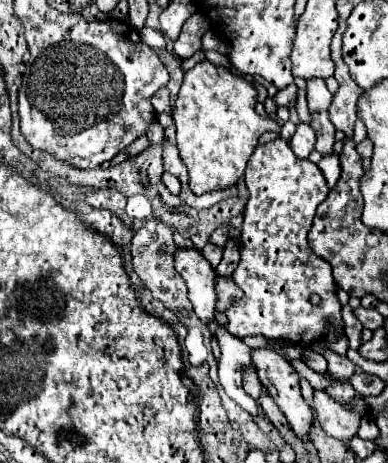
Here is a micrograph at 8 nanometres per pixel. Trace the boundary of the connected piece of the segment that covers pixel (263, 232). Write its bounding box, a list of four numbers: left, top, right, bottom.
[225,139,345,345]

